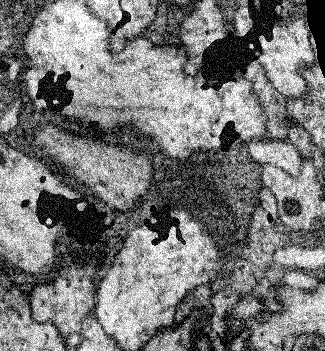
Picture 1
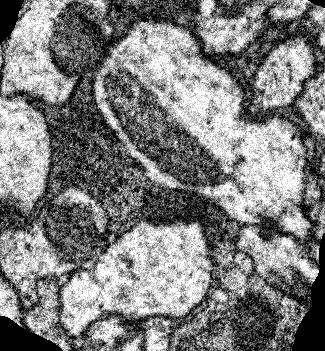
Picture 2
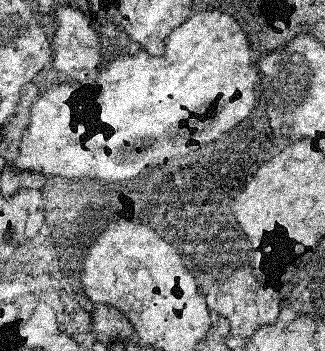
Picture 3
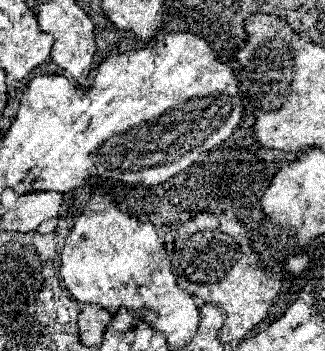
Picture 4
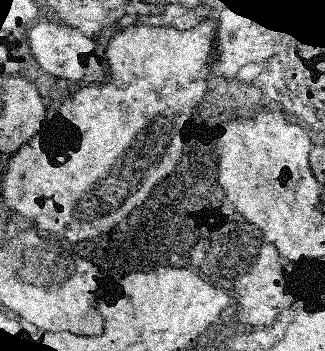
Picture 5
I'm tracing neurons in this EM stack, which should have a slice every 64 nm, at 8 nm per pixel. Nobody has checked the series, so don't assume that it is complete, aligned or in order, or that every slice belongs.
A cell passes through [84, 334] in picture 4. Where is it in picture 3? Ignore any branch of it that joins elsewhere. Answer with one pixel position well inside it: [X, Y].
[109, 325]

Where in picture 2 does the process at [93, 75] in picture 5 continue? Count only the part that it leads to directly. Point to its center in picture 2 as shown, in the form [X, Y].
[280, 74]

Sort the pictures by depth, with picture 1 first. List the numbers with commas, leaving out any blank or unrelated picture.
1, 3, 5, 2, 4

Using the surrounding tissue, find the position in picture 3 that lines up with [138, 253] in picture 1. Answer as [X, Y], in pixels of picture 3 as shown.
[166, 266]

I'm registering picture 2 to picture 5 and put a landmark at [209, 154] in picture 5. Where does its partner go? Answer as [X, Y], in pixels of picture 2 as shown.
[168, 215]

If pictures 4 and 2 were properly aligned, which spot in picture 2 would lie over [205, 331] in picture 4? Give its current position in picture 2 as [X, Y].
[52, 302]

